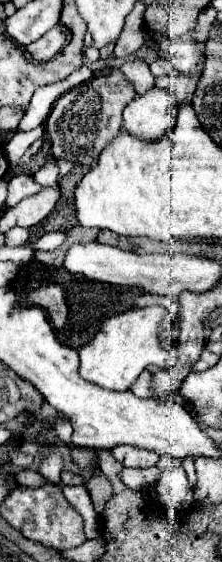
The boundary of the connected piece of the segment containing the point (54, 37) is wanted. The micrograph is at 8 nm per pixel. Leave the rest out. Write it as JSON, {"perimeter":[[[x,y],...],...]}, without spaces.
{"perimeter":[[[57,24],[57,26],[53,26],[47,34],[43,34],[39,40],[35,40],[33,44],[23,46],[23,50],[25,50],[33,60],[47,62],[47,60],[51,60],[55,54],[59,54],[67,42],[69,42],[69,34],[65,32],[65,28],[63,28],[61,24]]]}

